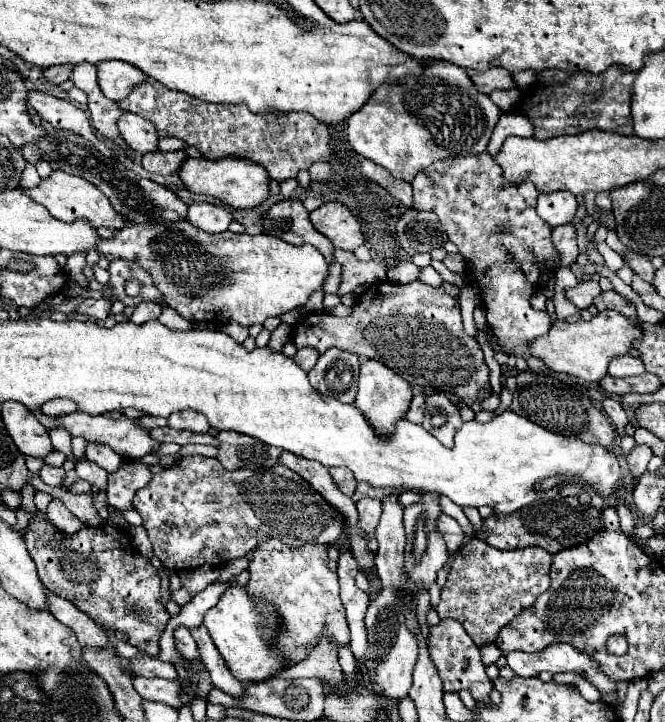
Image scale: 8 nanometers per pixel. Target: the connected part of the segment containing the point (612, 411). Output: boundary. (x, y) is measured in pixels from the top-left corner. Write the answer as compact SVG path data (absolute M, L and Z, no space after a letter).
M606 398L606 400L602 402L602 408L604 408L604 412L610 416L610 420L612 420L614 428L616 428L618 438L622 438L622 436L626 434L626 432L624 432L624 426L628 424L628 418L626 418L624 408L622 408L616 400L612 400L612 398Z

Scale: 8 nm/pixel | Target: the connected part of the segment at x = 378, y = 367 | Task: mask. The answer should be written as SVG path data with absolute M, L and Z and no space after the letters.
M368 360L362 364L354 406L366 416L368 424L374 428L376 434L380 434L382 438L390 436L394 432L396 422L402 420L406 410L410 408L410 402L412 402L412 388L396 372L392 372L390 368L386 368L382 362L376 360Z

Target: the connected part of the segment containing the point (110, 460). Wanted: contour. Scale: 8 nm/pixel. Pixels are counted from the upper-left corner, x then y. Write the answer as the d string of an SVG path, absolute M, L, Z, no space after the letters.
M88 442L86 444L86 458L92 460L92 462L96 462L98 466L102 466L106 472L116 472L118 466L120 466L120 462L122 462L122 456L118 456L108 446L96 444L96 442Z

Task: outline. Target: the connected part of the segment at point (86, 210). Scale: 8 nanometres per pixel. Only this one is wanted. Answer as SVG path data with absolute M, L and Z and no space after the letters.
M56 170L48 178L42 178L40 184L34 188L22 188L22 186L18 186L18 188L22 192L26 192L38 204L44 204L58 220L76 220L78 216L86 216L90 220L90 224L94 224L94 228L108 226L112 230L118 230L118 228L126 226L126 220L122 216L118 216L118 212L114 212L114 208L110 206L106 196L94 184L84 180L82 176L74 176L74 174Z

